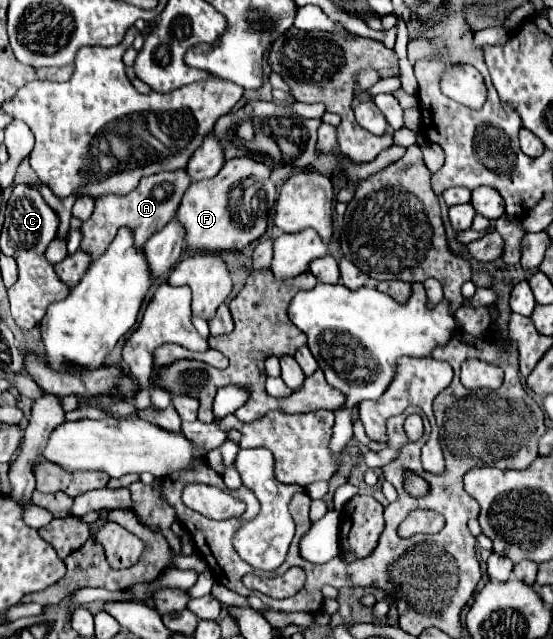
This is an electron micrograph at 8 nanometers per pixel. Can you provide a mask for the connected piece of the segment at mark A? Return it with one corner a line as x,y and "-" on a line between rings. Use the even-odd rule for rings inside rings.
179,168
173,172
159,172
153,176
145,176
143,180
139,180
137,188
133,188
131,194
125,194
125,196
107,194
107,196
97,198
91,218
85,220
81,226
81,230
83,230
81,250
89,252
95,260
97,256
101,256
107,250
107,246
111,244
111,240
115,238
115,234
121,226
131,228
135,232
135,244
143,246
159,228
163,228
175,216
189,184
191,184
191,178
187,176
185,168

